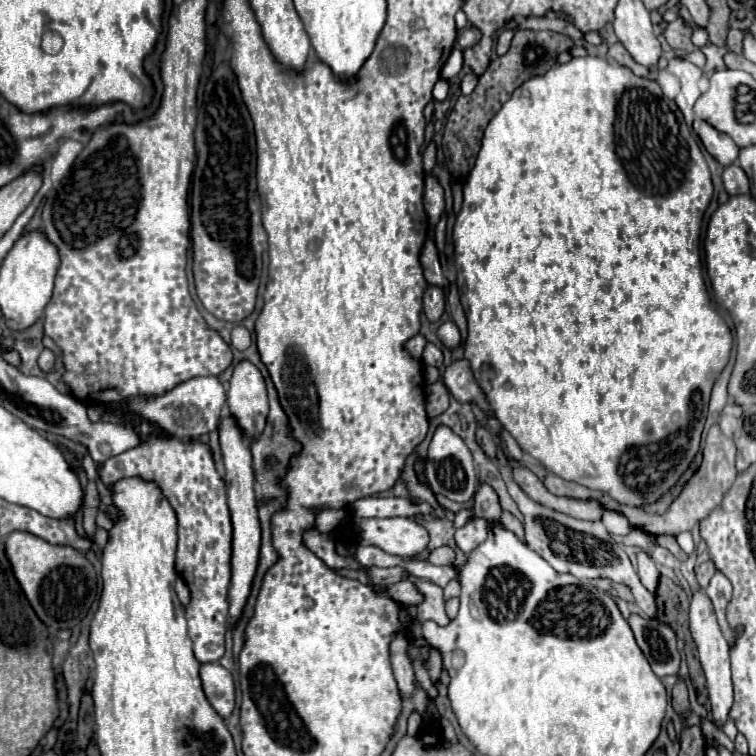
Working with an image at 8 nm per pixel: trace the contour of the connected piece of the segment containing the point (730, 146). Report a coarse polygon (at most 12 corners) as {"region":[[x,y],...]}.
{"region":[[694,120],[694,132],[722,166],[736,162],[740,148],[714,126]]}

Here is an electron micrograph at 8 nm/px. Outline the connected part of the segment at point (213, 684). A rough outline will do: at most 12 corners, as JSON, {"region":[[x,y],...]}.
{"region":[[214,664],[200,666],[204,694],[228,718],[234,710],[232,674]]}

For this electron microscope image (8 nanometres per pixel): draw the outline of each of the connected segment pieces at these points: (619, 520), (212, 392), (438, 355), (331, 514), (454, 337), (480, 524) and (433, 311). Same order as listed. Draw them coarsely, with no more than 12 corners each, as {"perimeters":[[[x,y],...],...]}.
{"perimeters":[[[604,510],[602,524],[610,534],[628,536],[630,520],[622,512]],[[216,376],[164,396],[132,398],[126,410],[182,438],[218,428],[226,390]],[[428,344],[422,362],[428,366],[442,366],[442,352]],[[322,510],[316,530],[330,532],[348,518],[346,510]],[[444,322],[438,328],[438,338],[444,346],[460,344],[460,332],[454,322]],[[472,518],[456,530],[458,548],[470,554],[486,540],[486,522]],[[428,284],[424,312],[430,322],[444,312],[444,290]]]}

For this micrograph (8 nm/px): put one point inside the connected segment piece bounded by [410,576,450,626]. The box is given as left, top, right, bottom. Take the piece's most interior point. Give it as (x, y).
(432, 608)

